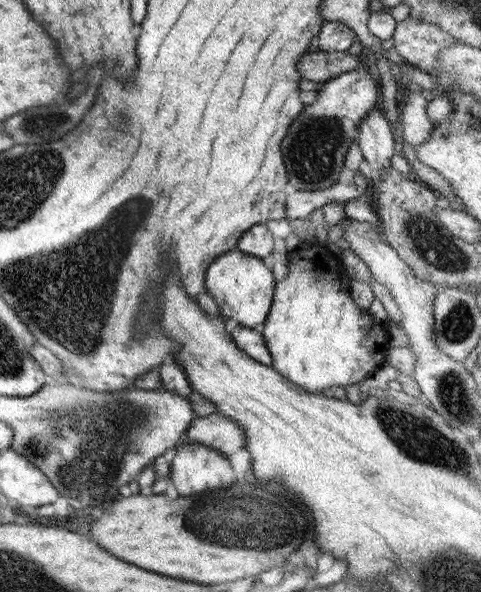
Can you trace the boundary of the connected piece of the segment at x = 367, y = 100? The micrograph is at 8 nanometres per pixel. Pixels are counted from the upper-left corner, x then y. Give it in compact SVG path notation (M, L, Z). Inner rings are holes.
M363 65L360 70L340 74L337 78L320 84L317 100L306 106L301 116L298 116L288 129L286 138L280 142L284 165L286 165L286 171L288 171L288 181L298 190L321 194L337 184L348 149L354 141L357 141L359 123L368 115L370 110L378 105L381 96L380 84L378 84L376 78L370 76L370 72Z

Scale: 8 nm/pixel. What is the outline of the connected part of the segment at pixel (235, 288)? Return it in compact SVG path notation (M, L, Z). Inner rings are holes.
M237 248L220 255L206 269L205 287L220 309L220 316L224 320L236 320L240 326L254 329L265 322L272 299L276 281L272 267L268 260L255 257L239 251Z

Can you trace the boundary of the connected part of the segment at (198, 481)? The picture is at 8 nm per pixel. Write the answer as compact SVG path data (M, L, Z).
M194 441L178 444L169 456L169 461L170 477L180 496L230 487L237 480L227 457L206 445L194 443Z

